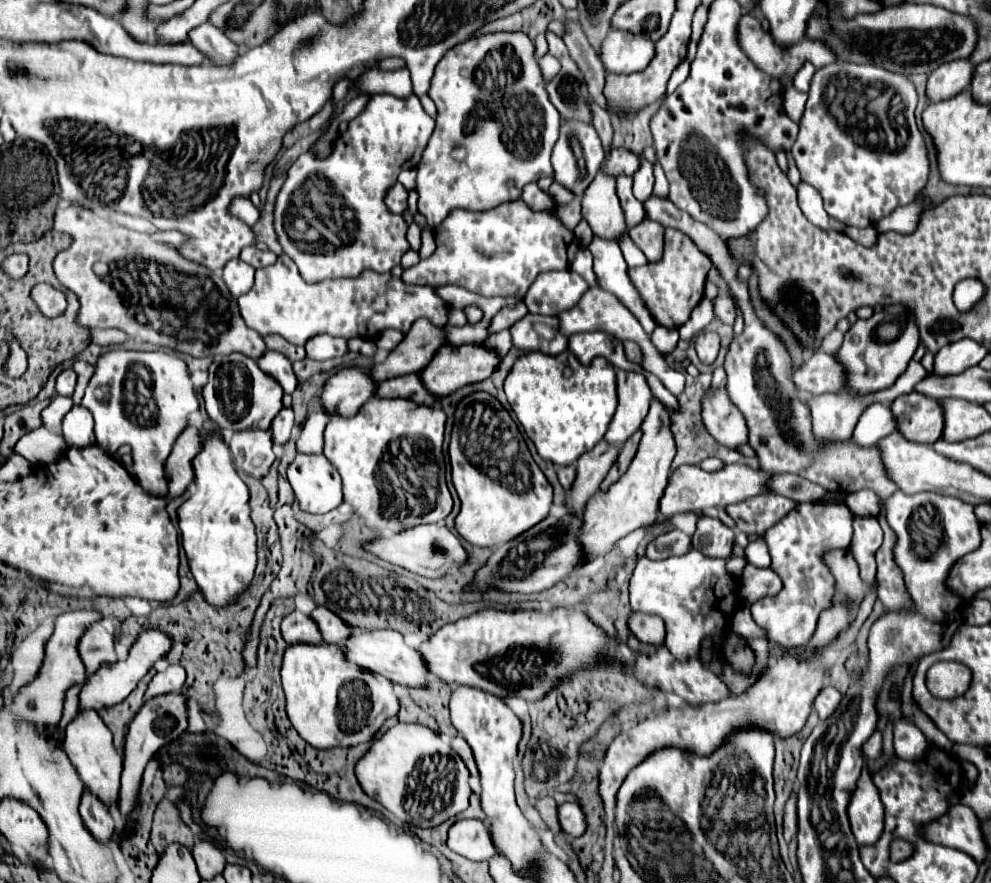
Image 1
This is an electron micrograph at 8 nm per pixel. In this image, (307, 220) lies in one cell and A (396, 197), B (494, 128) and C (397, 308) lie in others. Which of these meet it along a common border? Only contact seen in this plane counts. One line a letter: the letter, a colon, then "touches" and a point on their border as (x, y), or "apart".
A: touches (387, 205)
B: touches (427, 141)
C: touches (329, 278)

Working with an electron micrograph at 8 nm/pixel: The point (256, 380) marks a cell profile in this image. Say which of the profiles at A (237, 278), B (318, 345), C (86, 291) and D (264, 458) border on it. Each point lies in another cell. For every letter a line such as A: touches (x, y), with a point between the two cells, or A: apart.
A: apart
B: apart
C: touches (237, 352)
D: touches (251, 429)

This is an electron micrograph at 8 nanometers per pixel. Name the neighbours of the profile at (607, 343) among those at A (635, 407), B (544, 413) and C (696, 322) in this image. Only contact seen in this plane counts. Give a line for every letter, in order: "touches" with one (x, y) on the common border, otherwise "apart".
A: touches (625, 369)
B: touches (592, 360)
C: apart

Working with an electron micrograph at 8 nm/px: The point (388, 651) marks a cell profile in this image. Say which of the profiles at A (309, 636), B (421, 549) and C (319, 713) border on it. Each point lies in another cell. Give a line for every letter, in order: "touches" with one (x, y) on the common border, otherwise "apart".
A: apart
B: apart
C: touches (365, 669)

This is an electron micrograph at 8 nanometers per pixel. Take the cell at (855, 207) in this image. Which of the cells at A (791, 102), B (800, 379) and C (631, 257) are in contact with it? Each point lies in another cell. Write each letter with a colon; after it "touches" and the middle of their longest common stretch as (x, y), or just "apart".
A: touches (804, 108)
B: apart
C: apart

